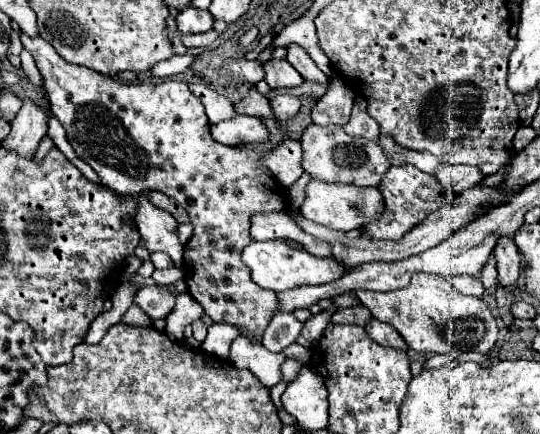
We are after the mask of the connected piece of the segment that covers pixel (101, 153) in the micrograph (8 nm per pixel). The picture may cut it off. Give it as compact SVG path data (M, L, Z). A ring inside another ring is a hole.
M21 33L23 47L33 55L41 77L43 87L51 101L53 115L61 121L67 131L67 141L75 149L77 157L83 159L99 175L101 183L123 195L137 195L139 181L145 191L161 191L173 197L179 205L185 207L193 223L193 237L185 245L183 255L183 279L189 287L189 293L201 303L205 313L215 323L227 323L243 327L249 331L251 341L261 341L265 327L275 315L277 297L271 291L261 291L251 281L249 267L241 261L241 251L253 241L249 235L251 217L259 211L287 211L289 193L277 183L273 173L261 165L261 159L271 153L277 145L289 139L289 133L279 127L275 119L263 117L263 123L269 131L269 139L263 143L247 143L239 147L227 147L215 143L207 129L207 117L201 109L199 99L191 95L187 83L183 81L163 81L163 83L139 83L125 85L107 75L97 73L95 69L67 63L57 51L41 37L29 37Z

